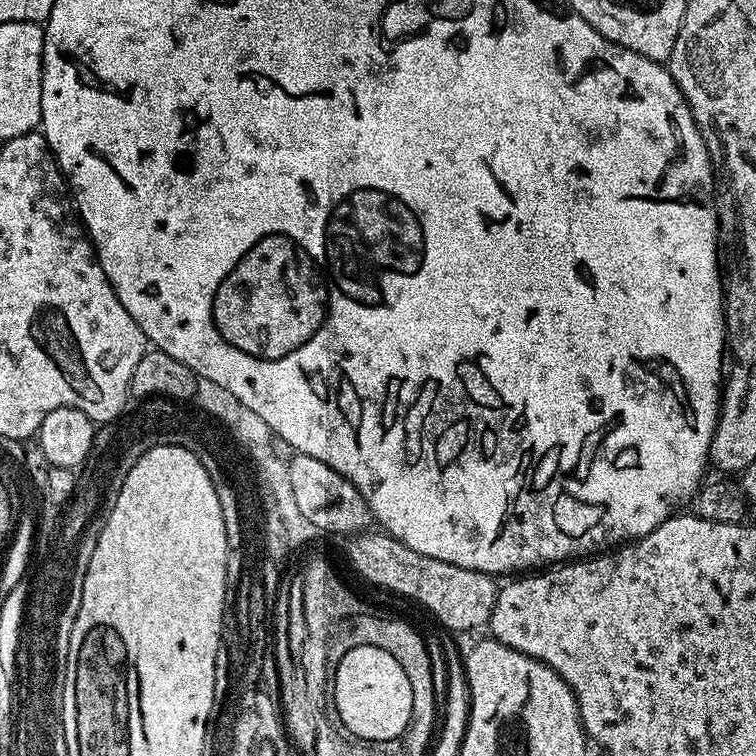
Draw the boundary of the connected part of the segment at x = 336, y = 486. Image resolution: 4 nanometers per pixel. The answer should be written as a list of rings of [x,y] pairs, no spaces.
[[[298,452],[296,457],[287,463],[287,468],[289,488],[294,492],[298,510],[314,526],[318,526],[321,533],[359,534],[373,523],[373,514],[362,494],[345,476],[338,474],[338,470],[326,466],[326,462],[318,462],[318,458],[310,458],[310,454]]]

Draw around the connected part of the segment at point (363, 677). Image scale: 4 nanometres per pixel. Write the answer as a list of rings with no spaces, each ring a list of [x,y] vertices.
[[[355,646],[334,665],[330,696],[336,699],[336,712],[340,715],[339,723],[343,731],[360,742],[399,741],[411,721],[410,681],[406,678],[401,662],[394,658],[393,654],[388,654],[376,646]]]

